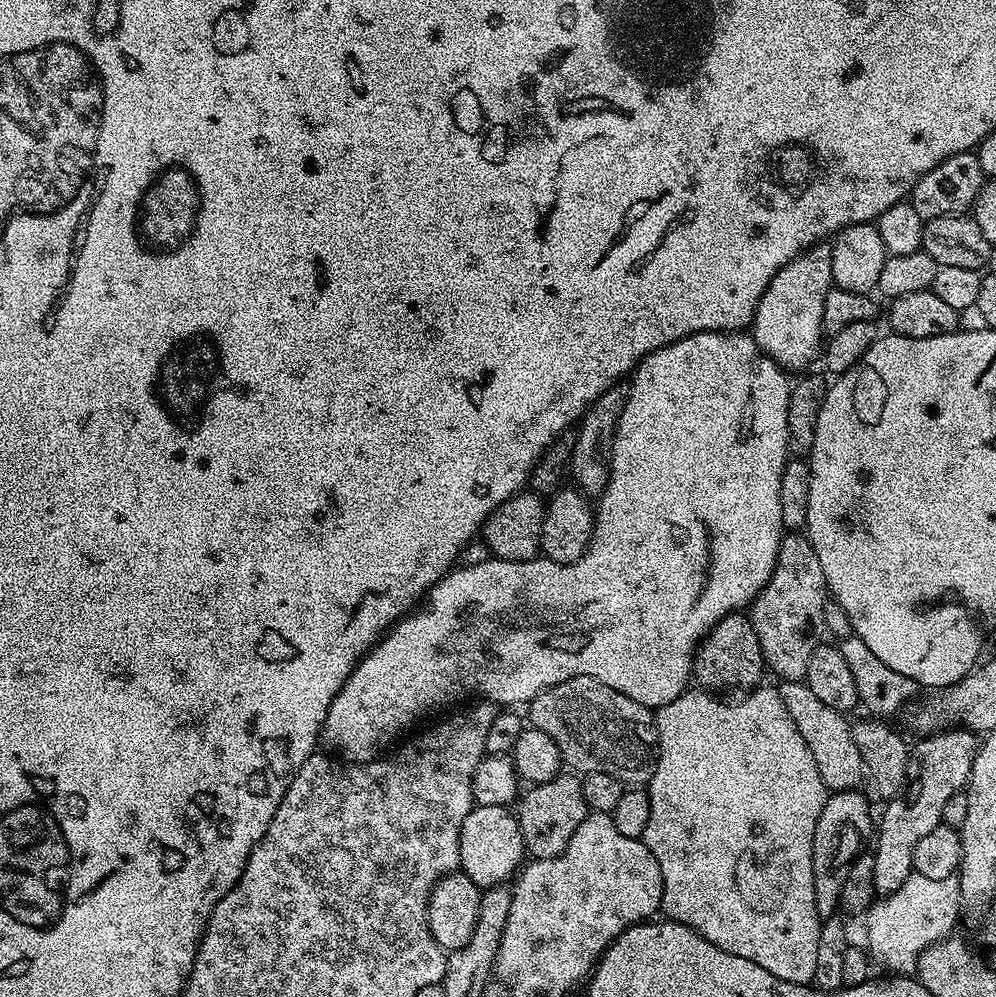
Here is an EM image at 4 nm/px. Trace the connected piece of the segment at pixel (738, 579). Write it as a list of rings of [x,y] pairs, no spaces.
[[[696,332],[692,336],[682,338],[673,344],[662,346],[658,350],[654,350],[649,356],[645,356],[639,364],[636,365],[630,376],[628,384],[628,397],[626,398],[626,410],[622,410],[622,418],[618,418],[616,423],[616,433],[614,434],[614,442],[612,443],[612,473],[608,479],[608,485],[604,491],[604,495],[599,497],[598,511],[594,516],[594,527],[592,530],[592,540],[588,543],[588,549],[582,554],[582,558],[575,560],[573,564],[556,564],[547,558],[537,558],[534,560],[498,560],[495,558],[487,558],[481,564],[468,564],[465,568],[456,566],[449,571],[448,575],[443,576],[433,588],[429,591],[426,602],[421,603],[411,614],[396,621],[395,625],[388,629],[384,634],[384,638],[379,640],[376,647],[372,651],[367,652],[364,658],[356,664],[356,669],[348,676],[348,681],[342,686],[342,690],[338,690],[338,694],[334,698],[334,702],[328,707],[326,714],[326,722],[324,729],[320,732],[320,740],[331,750],[337,757],[343,758],[348,762],[367,762],[373,758],[379,757],[380,744],[388,744],[395,738],[399,732],[404,732],[411,726],[415,720],[423,718],[427,712],[432,712],[435,708],[440,708],[443,704],[452,704],[459,696],[472,696],[477,692],[479,699],[484,702],[491,702],[497,706],[521,706],[527,705],[533,700],[539,692],[545,692],[548,688],[558,686],[562,682],[566,682],[570,678],[578,678],[579,676],[589,676],[598,682],[602,682],[606,686],[610,686],[614,690],[618,690],[622,694],[626,694],[626,698],[634,698],[634,702],[638,702],[642,706],[658,710],[662,706],[666,706],[670,702],[674,702],[674,698],[678,698],[689,687],[688,679],[691,681],[694,676],[692,666],[692,658],[696,655],[696,649],[700,647],[701,640],[707,636],[708,631],[722,618],[726,618],[726,614],[731,612],[739,612],[747,609],[752,601],[756,599],[756,595],[766,586],[766,582],[772,577],[772,571],[776,565],[776,555],[780,549],[782,533],[785,531],[782,522],[782,502],[778,502],[778,490],[782,486],[782,470],[784,463],[790,459],[788,451],[788,423],[786,422],[786,410],[788,409],[788,393],[790,391],[790,380],[787,380],[785,369],[775,364],[765,352],[760,351],[756,341],[751,335],[739,332]]]

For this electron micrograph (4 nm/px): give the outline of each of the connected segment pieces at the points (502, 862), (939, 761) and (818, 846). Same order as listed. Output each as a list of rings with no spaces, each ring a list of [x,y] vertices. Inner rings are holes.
[[[476,804],[472,812],[466,814],[466,822],[462,822],[459,871],[465,872],[482,890],[515,877],[526,860],[519,819],[513,813],[511,816],[508,811],[505,806]]]
[[[963,726],[945,728],[939,732],[933,732],[920,738],[917,744],[913,743],[908,758],[908,781],[904,783],[901,792],[891,797],[881,818],[878,832],[878,846],[873,849],[874,860],[874,884],[879,895],[892,895],[906,882],[906,878],[913,875],[914,846],[930,834],[942,823],[942,809],[946,807],[946,801],[953,794],[958,794],[968,783],[968,775],[972,769],[972,763],[976,757],[978,736],[975,732],[968,731]]]
[[[857,789],[831,793],[825,799],[818,822],[815,823],[811,860],[815,910],[821,921],[826,921],[837,913],[846,870],[860,854],[864,846],[862,844],[870,832],[870,810],[861,794]]]

